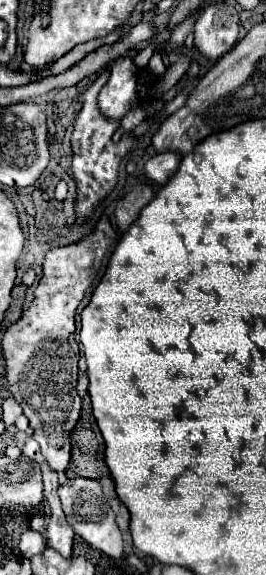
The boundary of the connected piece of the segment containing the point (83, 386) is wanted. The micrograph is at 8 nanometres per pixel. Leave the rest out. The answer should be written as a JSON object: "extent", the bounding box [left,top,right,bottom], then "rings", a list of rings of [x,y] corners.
{"extent":[65,373,109,479],"rings":[[[79,373],[79,385],[77,391],[83,399],[81,403],[81,417],[71,433],[71,463],[65,471],[69,479],[73,477],[91,477],[99,479],[103,475],[109,475],[107,465],[103,461],[105,443],[101,437],[101,431],[95,423],[95,417],[91,413],[91,399],[87,393],[87,373]]]}

